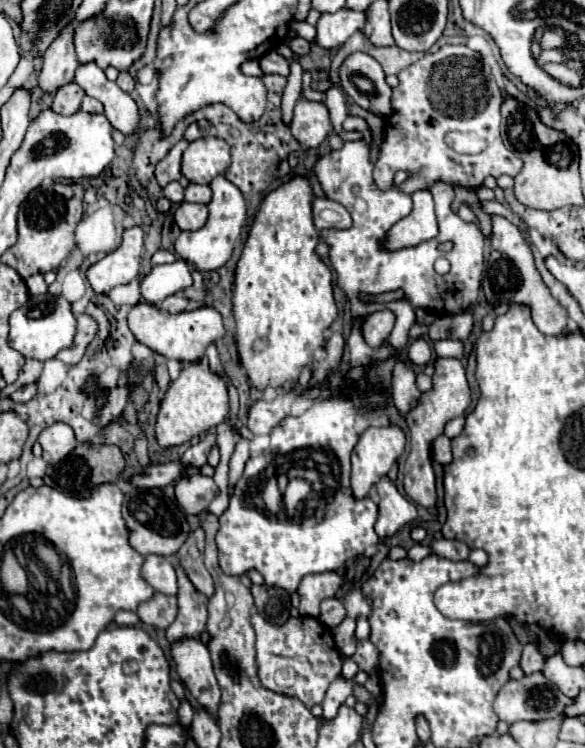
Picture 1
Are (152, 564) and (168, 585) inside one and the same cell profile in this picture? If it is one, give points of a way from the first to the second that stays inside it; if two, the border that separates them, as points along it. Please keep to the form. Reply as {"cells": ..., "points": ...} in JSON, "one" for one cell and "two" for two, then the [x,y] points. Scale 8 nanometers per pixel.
{"cells":"one","points":[[159,576]]}

